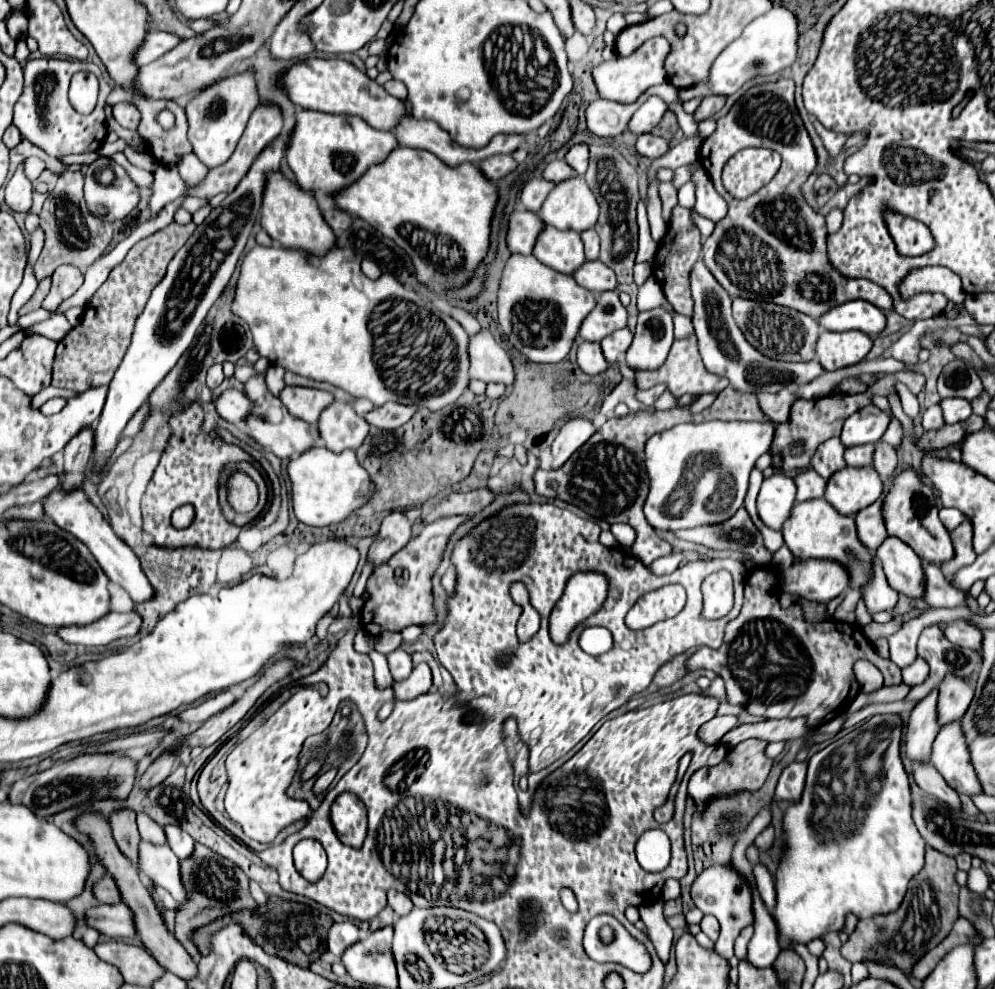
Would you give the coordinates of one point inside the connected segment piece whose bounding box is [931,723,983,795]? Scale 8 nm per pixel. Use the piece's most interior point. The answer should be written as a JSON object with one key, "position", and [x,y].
{"position":[950,756]}

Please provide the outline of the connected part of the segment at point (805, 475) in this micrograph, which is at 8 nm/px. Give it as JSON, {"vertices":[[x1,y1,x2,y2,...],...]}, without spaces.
{"vertices":[[809,467,795,477,795,485,797,485,797,503,801,503,809,499,821,499,825,495,827,481]]}

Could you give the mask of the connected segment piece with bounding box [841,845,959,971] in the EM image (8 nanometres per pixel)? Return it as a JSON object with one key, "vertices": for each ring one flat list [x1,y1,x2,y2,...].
{"vertices":[[927,845,925,865,919,871,919,875,915,875,909,881,905,899,899,905,899,909,895,909,895,913,859,919,855,931,841,947,843,957,849,959,851,963,871,957,877,961,895,963,901,971,909,971,911,965,917,961,917,957,925,955,929,949,939,945,949,935,955,919,959,917,957,915,959,885,955,881,955,873,957,873,955,859]]}

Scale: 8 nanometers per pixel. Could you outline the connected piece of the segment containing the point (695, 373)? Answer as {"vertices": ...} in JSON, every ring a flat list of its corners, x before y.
{"vertices":[[691,337,689,339,675,339,667,361,659,369,637,371,637,387,639,389,649,389,649,387,659,385,659,383,665,383,675,397,681,397,685,393,699,393,699,395,713,393,713,391,719,393,721,389,725,389,729,385,729,381,725,377,719,377,719,375,709,373,705,369,703,361,701,361,701,355,699,355,699,349,697,349,697,339,691,339]]}

